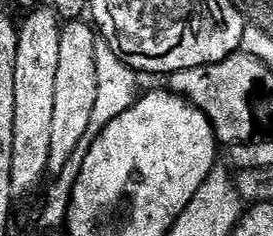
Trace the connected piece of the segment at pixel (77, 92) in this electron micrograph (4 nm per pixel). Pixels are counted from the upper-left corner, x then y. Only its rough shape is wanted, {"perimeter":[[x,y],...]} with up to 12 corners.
{"perimeter":[[61,26],[48,170],[58,176],[92,116],[95,28]]}

